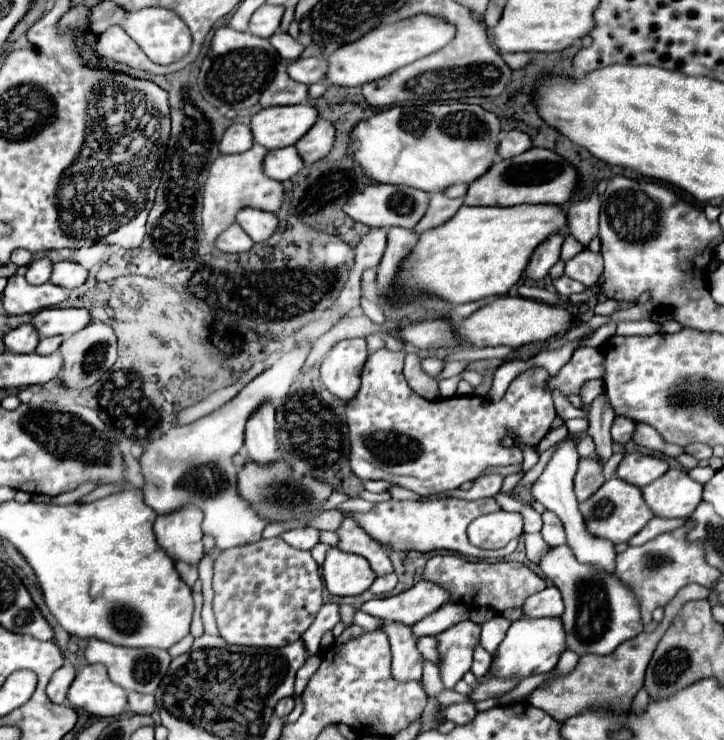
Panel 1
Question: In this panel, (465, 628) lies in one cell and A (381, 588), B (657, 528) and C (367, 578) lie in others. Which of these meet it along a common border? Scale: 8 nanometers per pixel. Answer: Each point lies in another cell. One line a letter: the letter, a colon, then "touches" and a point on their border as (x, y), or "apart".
A: apart
B: apart
C: apart

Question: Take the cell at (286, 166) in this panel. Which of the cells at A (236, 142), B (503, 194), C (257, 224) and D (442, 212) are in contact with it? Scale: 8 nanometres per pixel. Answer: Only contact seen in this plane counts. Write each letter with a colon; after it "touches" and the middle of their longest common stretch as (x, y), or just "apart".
A: apart
B: apart
C: apart
D: apart

